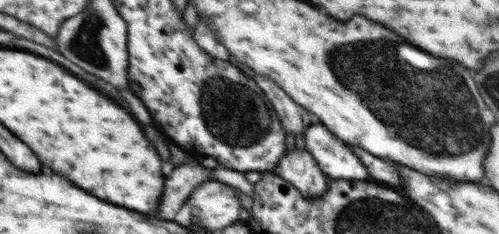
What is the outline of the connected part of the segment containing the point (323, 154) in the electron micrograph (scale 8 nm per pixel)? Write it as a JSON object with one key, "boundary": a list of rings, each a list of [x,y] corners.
{"boundary":[[[313,122],[304,133],[305,148],[314,156],[328,179],[368,179],[364,163],[346,147],[342,140],[322,123]]]}

